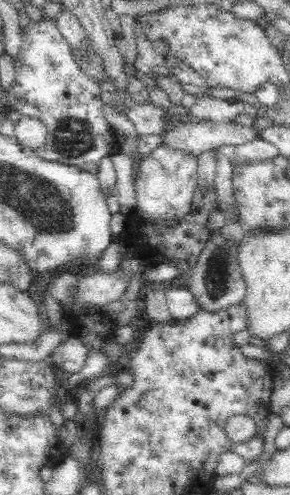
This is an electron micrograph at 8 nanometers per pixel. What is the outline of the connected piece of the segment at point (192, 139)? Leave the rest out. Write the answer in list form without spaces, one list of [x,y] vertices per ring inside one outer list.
[[[179,122],[161,133],[162,145],[168,151],[183,153],[194,159],[206,152],[216,151],[219,145],[241,144],[256,139],[249,124],[212,123],[211,125],[195,125]]]

